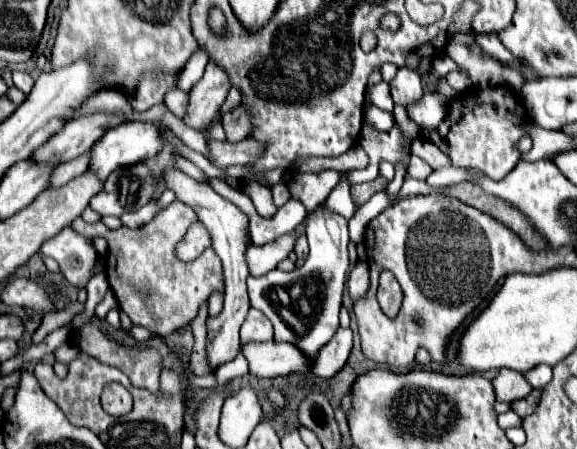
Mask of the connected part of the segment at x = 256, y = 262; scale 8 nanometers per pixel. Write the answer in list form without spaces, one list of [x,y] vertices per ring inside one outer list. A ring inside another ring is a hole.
[[[306,219],[288,235],[282,235],[266,245],[248,245],[246,249],[246,263],[248,269],[254,277],[260,277],[272,269],[276,269],[276,265],[286,259],[290,255],[290,251],[294,249],[294,243],[300,235],[306,235]]]

